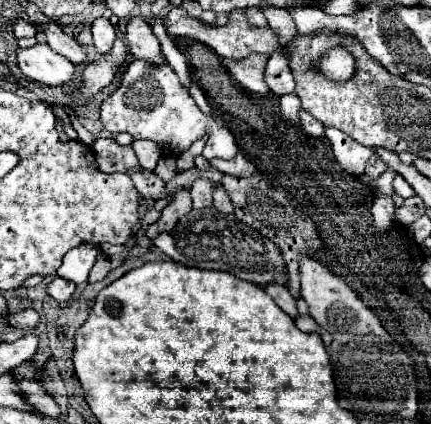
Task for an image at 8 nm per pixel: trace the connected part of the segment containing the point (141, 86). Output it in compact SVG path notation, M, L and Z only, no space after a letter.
M134 59L122 77L122 83L112 91L100 107L100 121L104 129L112 133L126 131L134 139L150 139L160 145L164 155L176 155L186 151L194 141L198 141L210 125L218 125L214 117L204 115L190 93L178 83L174 71L168 63L154 67L152 63L142 63Z

